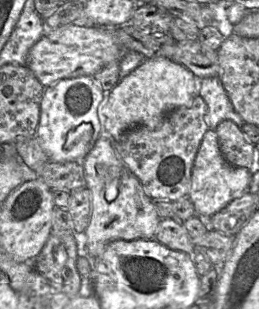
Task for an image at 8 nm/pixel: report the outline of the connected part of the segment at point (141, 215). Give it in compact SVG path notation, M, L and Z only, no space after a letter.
M99 137L81 163L91 195L91 217L84 231L90 257L100 255L114 240L153 239L161 219L139 180L118 157L113 141Z

